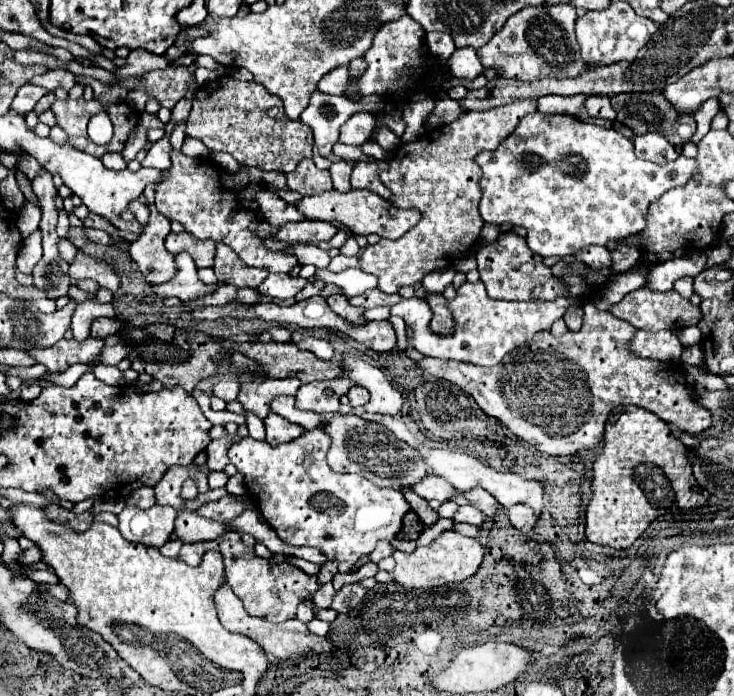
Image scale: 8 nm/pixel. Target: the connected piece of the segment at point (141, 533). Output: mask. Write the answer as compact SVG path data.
M126 504L124 510L118 514L118 530L126 540L160 548L166 544L166 540L170 540L178 514L179 511L172 506L156 504L154 508L140 510Z

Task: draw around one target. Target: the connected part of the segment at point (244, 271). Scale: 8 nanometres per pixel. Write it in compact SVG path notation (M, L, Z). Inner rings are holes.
M226 244L216 246L216 262L212 268L216 272L218 282L232 284L238 288L244 288L244 286L254 288L268 276L266 270L250 268L250 266L242 264L242 260L234 254L234 250L226 248Z

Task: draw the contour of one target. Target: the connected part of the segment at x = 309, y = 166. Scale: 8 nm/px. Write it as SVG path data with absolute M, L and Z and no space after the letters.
M304 158L294 172L286 174L286 180L288 180L288 188L300 192L302 196L324 192L332 188L328 170L318 170L312 158Z

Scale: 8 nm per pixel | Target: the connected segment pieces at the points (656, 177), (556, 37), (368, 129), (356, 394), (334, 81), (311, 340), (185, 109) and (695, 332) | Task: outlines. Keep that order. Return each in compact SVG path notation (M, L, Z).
M534 112L528 114L524 120L520 120L520 124L516 126L516 130L492 152L480 152L476 156L478 166L482 168L482 178L480 178L480 190L482 190L482 200L480 200L480 214L484 222L490 224L506 224L510 222L512 226L522 226L526 228L526 242L530 246L530 250L534 250L540 256L574 256L578 250L598 244L598 246L606 246L608 242L618 242L620 238L632 236L632 234L640 234L646 228L646 212L648 212L648 204L658 200L666 190L682 186L690 180L690 176L694 176L698 164L694 158L686 158L686 156L678 156L678 160L670 162L670 164L650 164L646 160L640 160L634 154L634 144L622 136L620 132L616 132L614 128L604 128L604 126L596 126L596 124L584 124L580 120L576 120L574 116L568 114L542 114L542 112Z
M572 4L526 6L522 12L510 16L504 28L498 30L488 44L478 48L478 58L484 68L496 68L504 78L538 80L544 76L578 76L590 66L580 60L580 48L574 36L576 18Z
M368 112L354 114L342 128L340 128L340 142L344 144L364 144L375 128L375 116Z
M352 386L348 390L348 394L342 396L340 402L342 404L348 404L348 406L362 406L362 404L368 402L368 392L362 386Z
M340 66L334 68L332 72L328 72L320 82L318 82L318 90L320 92L328 92L328 94L342 94L344 86L348 82L348 66Z
M290 330L290 332L292 332L292 342L298 348L316 354L320 360L332 360L334 350L332 350L332 346L326 340L320 340L320 338L314 338L314 336L306 336L306 334L302 336L298 330Z
M180 100L180 102L172 108L172 118L170 118L170 122L172 122L174 126L184 124L184 122L188 120L188 114L190 114L190 100Z
M688 326L688 328L682 328L682 330L678 332L678 340L680 340L680 344L682 344L684 348L688 348L688 346L700 344L702 334L700 334L700 330L698 330L696 326Z

